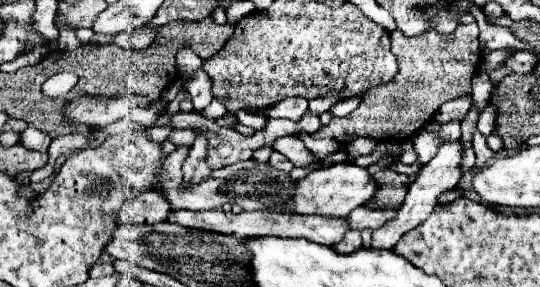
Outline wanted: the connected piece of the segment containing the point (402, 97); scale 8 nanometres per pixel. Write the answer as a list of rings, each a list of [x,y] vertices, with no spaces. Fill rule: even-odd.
[[[477,23],[457,25],[455,33],[443,35],[435,29],[417,37],[405,37],[399,29],[391,33],[391,51],[397,57],[399,71],[395,79],[371,89],[361,105],[347,117],[333,117],[329,125],[315,131],[313,139],[331,137],[339,143],[351,143],[357,137],[409,139],[423,123],[431,121],[437,109],[461,93],[471,91],[471,77],[479,65],[479,27]]]

